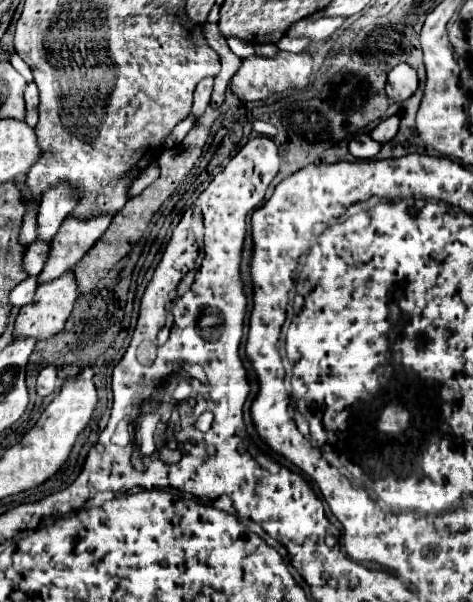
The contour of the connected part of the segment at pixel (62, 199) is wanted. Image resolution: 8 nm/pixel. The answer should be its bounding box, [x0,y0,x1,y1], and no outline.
[36,184,76,242]

